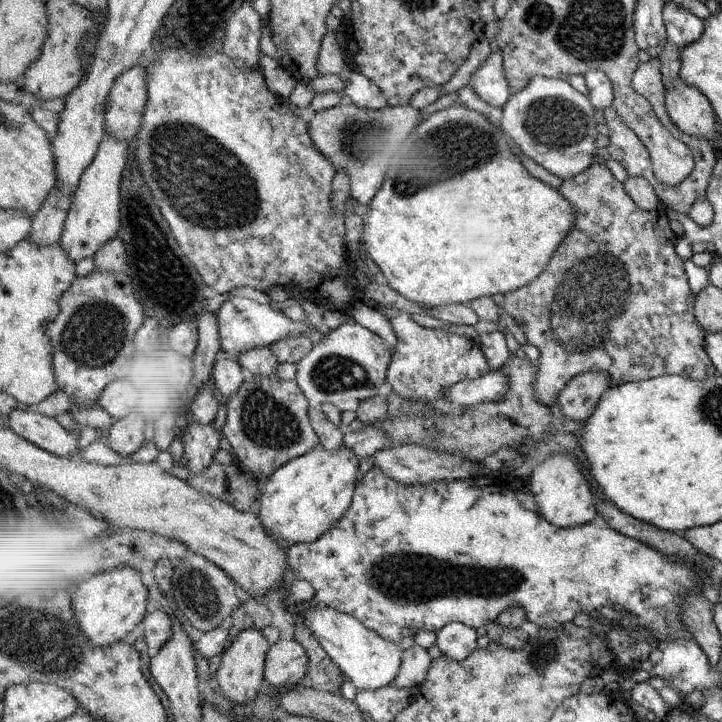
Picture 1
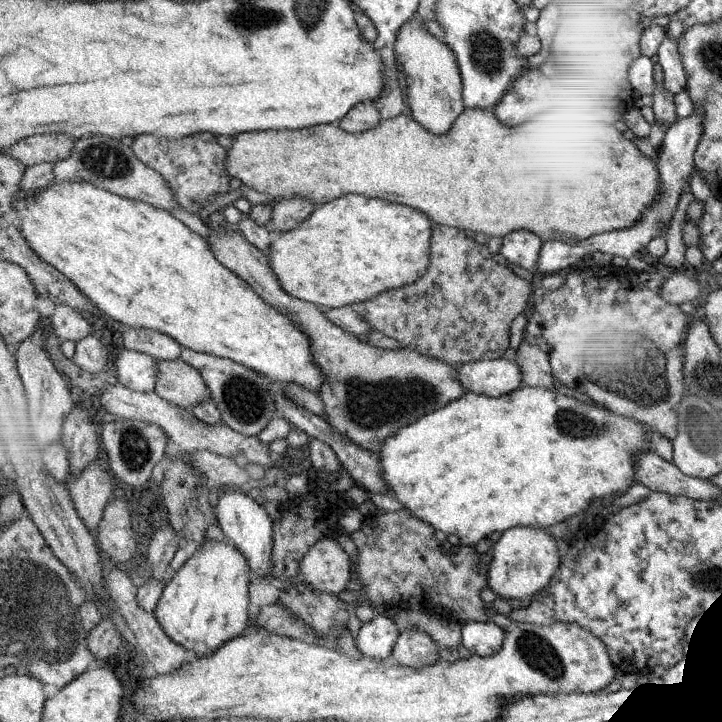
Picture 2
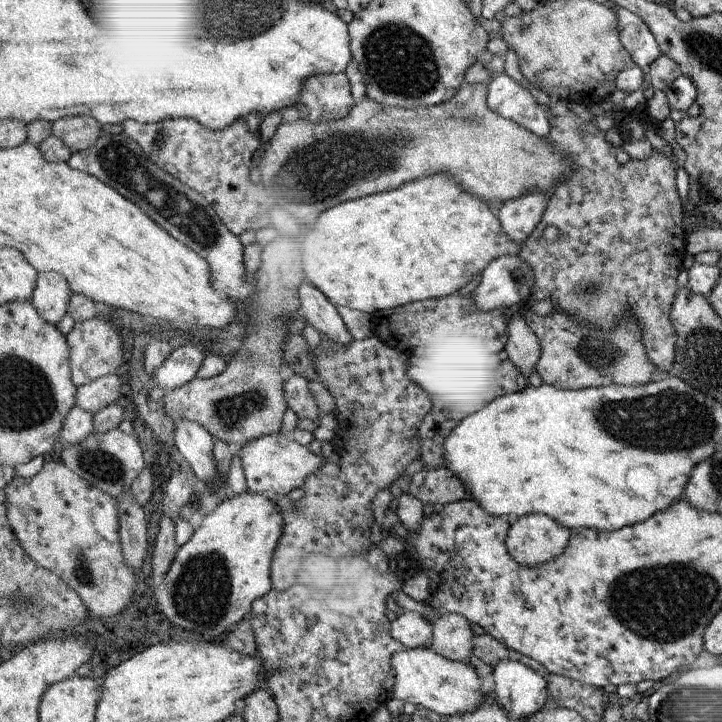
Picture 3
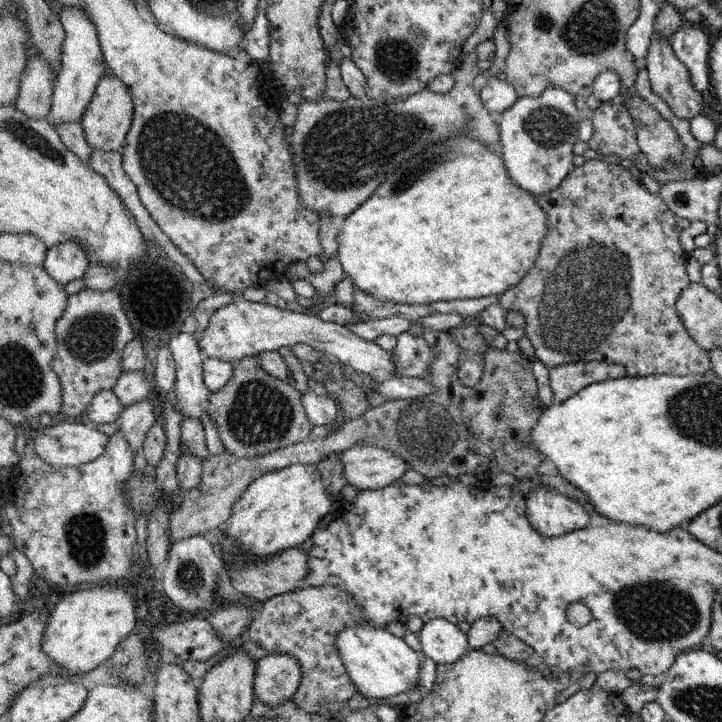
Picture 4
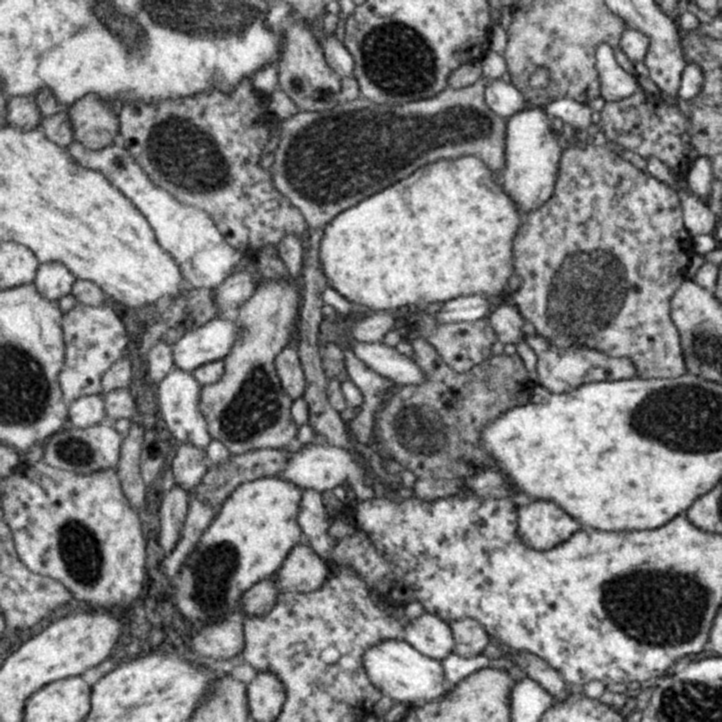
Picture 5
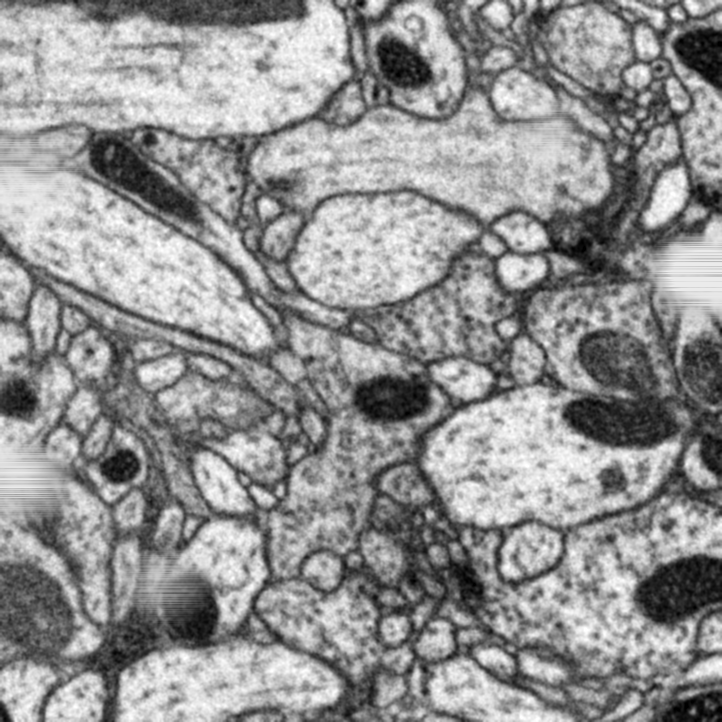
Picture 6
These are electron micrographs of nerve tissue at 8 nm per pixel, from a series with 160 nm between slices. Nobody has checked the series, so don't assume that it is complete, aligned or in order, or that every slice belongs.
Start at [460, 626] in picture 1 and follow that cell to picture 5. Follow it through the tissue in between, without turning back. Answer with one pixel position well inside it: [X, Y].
[433, 638]

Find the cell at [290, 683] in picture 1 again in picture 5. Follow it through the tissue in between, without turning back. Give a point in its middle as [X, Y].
[266, 694]

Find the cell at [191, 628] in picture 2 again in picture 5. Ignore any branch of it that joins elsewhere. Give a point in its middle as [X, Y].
[251, 537]

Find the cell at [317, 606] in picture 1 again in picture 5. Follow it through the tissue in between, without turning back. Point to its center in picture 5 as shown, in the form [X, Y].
[405, 675]

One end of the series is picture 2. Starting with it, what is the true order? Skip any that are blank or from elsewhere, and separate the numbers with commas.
2, 6, 3, 5, 4, 1

